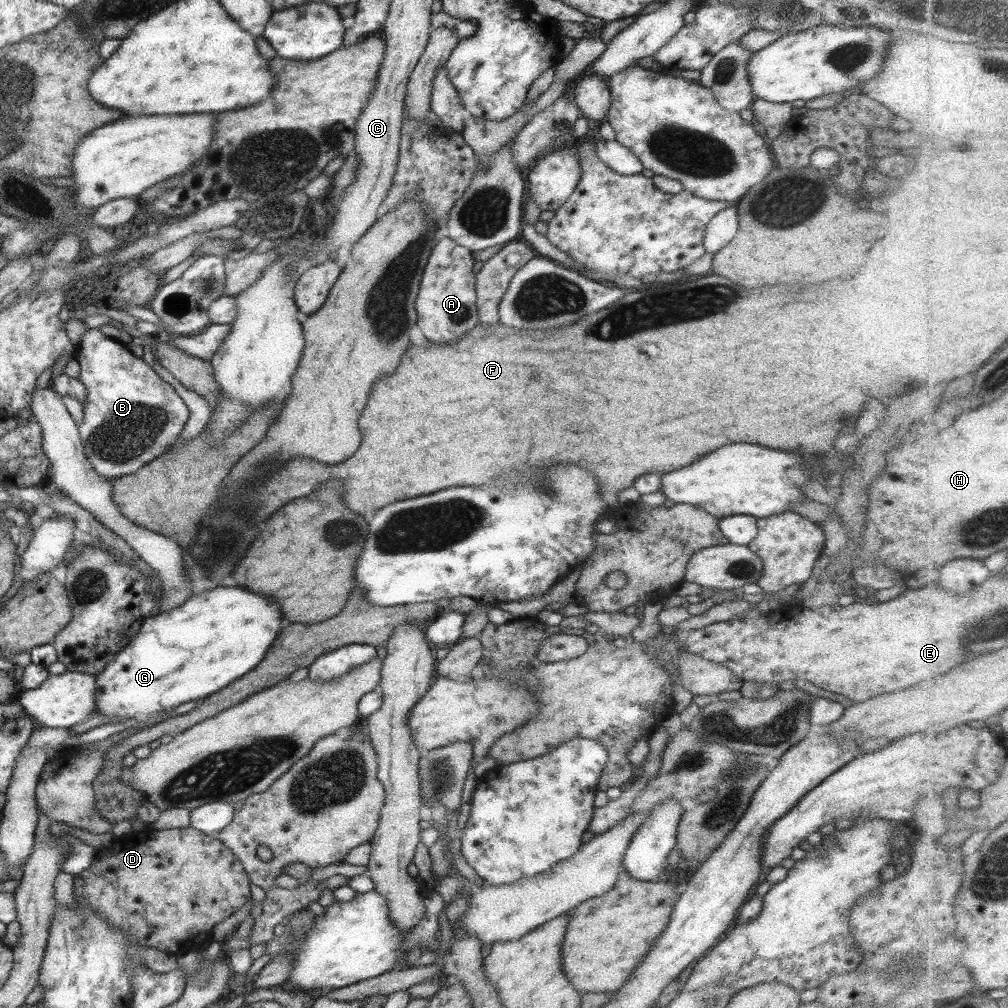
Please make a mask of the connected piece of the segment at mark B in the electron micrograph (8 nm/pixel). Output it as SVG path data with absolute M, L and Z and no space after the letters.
M96 328L86 330L81 336L74 359L80 364L77 379L85 388L83 421L76 427L83 445L83 454L97 474L112 479L134 473L162 456L163 451L179 440L178 435L187 420L188 410L172 391L171 385L163 382L142 358L135 357L125 345L107 338Z

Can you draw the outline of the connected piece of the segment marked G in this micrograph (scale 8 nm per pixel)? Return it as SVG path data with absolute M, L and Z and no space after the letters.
M213 588L209 592L191 595L179 607L150 614L142 619L135 637L115 653L111 662L96 675L93 689L94 713L105 714L107 718L142 718L159 710L179 706L183 702L205 698L253 670L284 624L275 602L267 602L267 598L241 588Z

